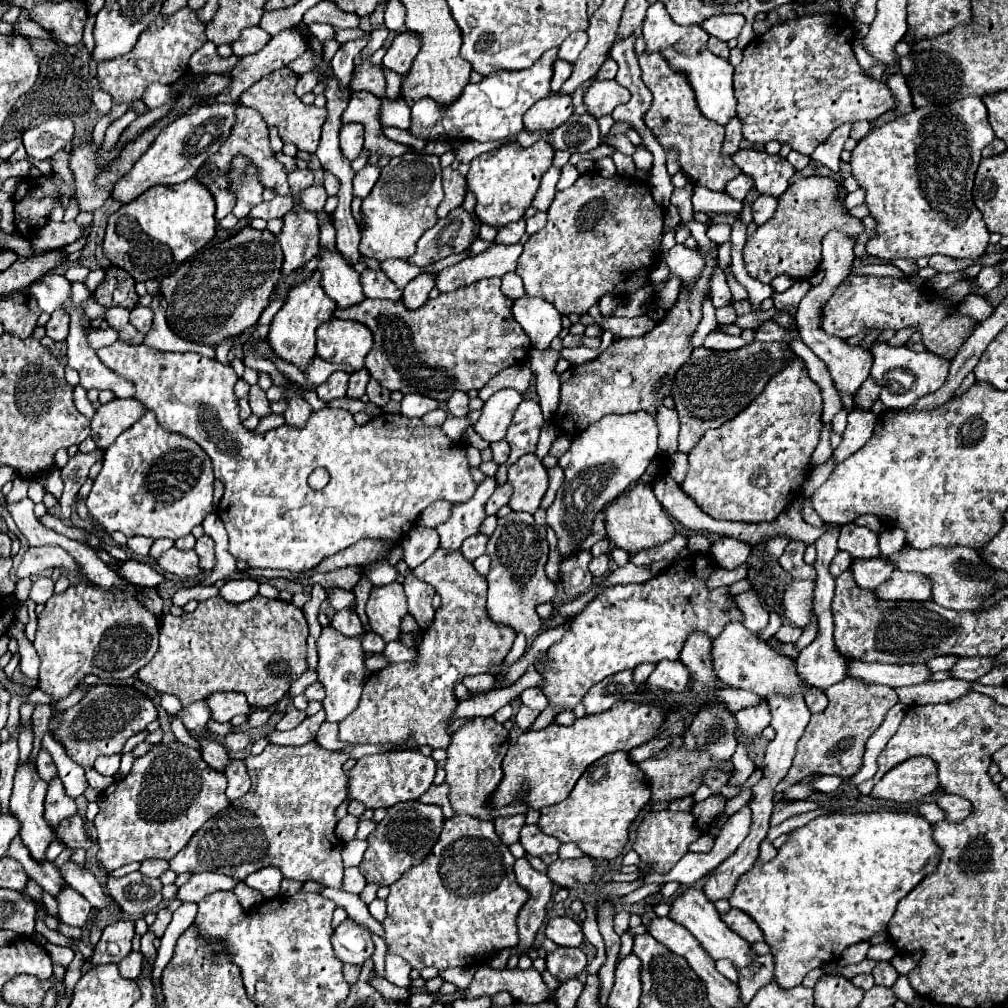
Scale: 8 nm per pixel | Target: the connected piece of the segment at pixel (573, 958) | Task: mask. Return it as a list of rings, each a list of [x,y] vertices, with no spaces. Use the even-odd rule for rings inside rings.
[[[556,948],[548,952],[546,968],[552,976],[560,978],[560,982],[566,982],[580,976],[580,972],[586,968],[586,962],[586,954],[580,948]]]

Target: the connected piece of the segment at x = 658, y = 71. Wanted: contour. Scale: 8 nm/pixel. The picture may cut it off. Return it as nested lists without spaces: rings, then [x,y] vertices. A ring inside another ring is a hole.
[[[642,52],[638,56],[638,64],[642,68],[642,80],[652,92],[652,106],[644,116],[646,126],[660,140],[664,150],[678,146],[680,166],[690,176],[692,184],[722,192],[724,186],[740,174],[740,168],[736,168],[732,158],[720,154],[724,126],[718,126],[716,122],[710,122],[700,114],[692,94],[692,86],[688,86],[688,78],[684,78],[684,74],[676,74],[676,70],[672,70],[672,66],[664,62],[664,56]]]

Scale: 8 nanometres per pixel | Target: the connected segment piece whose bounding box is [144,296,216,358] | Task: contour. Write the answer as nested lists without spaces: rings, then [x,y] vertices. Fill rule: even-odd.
[[[154,296],[152,300],[152,312],[154,312],[154,324],[152,330],[144,336],[144,344],[158,348],[158,350],[170,350],[170,352],[198,352],[202,356],[208,358],[216,358],[216,348],[214,346],[198,346],[198,344],[190,344],[182,338],[178,338],[170,326],[166,324],[166,304],[162,300],[162,296]]]

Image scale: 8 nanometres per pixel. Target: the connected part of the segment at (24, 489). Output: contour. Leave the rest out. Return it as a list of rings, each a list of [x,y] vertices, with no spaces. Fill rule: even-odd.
[[[21,477],[15,478],[13,480],[13,487],[7,495],[6,502],[18,502],[27,497],[28,487],[29,484],[26,480]]]

